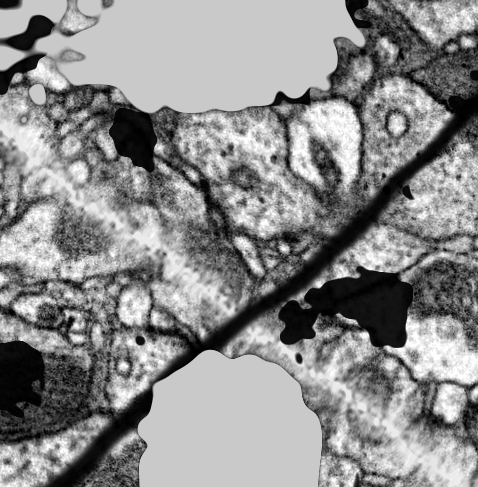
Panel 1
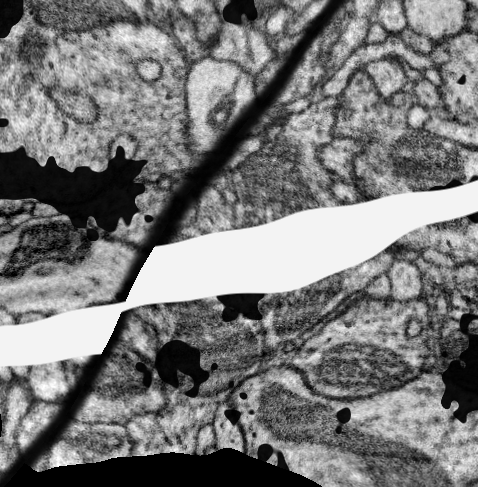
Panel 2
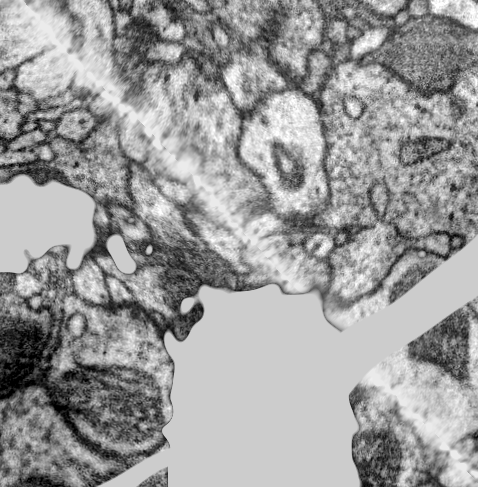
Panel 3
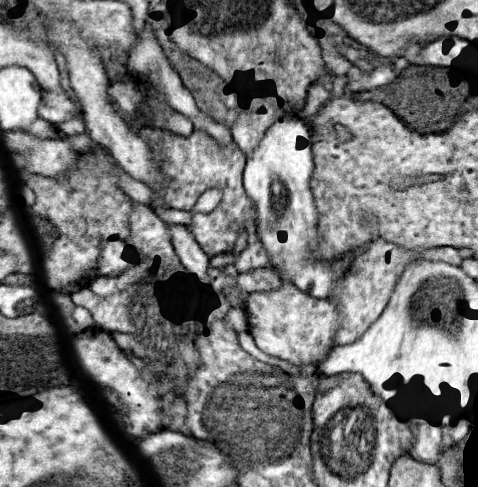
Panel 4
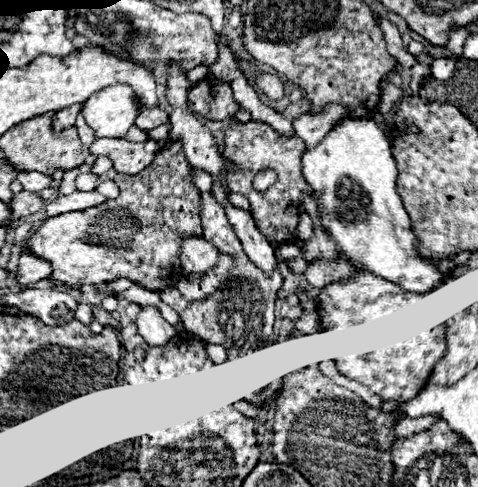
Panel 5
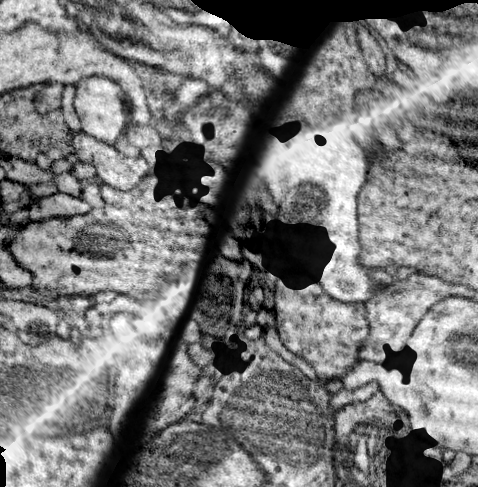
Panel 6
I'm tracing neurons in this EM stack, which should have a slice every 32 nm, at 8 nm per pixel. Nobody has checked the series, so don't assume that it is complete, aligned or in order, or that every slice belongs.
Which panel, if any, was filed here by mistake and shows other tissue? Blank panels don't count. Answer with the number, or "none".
none

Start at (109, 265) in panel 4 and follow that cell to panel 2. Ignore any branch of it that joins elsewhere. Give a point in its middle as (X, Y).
(337, 160)

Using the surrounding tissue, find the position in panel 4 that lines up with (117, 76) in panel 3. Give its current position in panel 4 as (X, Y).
(124, 129)

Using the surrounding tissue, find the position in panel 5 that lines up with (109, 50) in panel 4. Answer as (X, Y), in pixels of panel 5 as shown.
(195, 61)

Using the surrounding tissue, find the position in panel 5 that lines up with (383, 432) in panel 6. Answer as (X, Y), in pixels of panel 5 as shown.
(446, 462)

